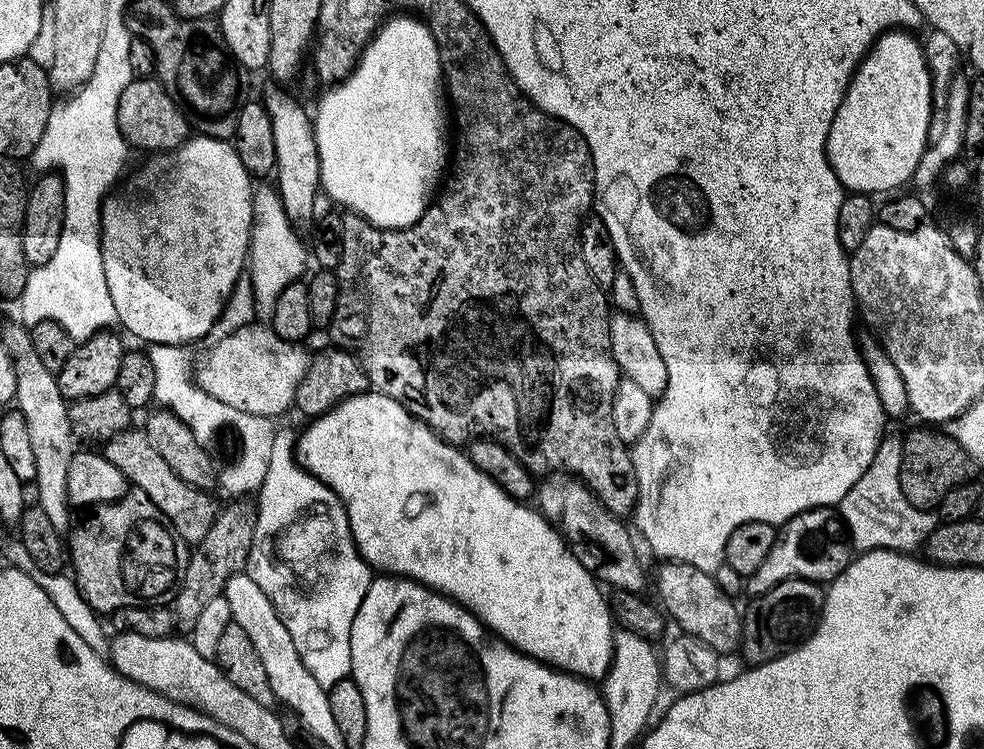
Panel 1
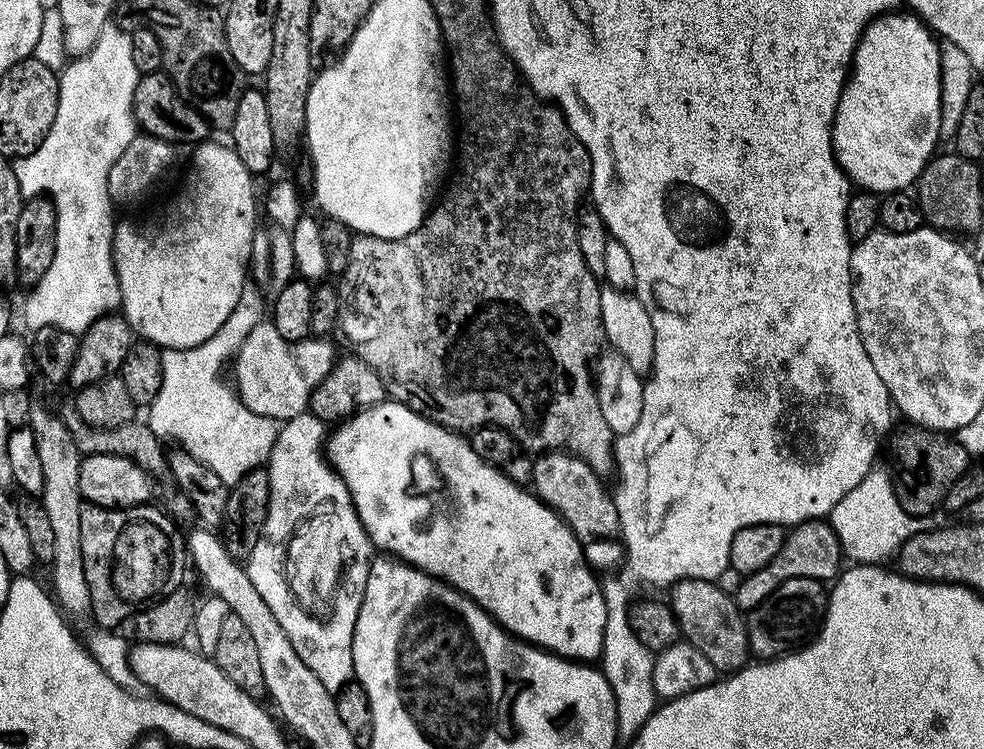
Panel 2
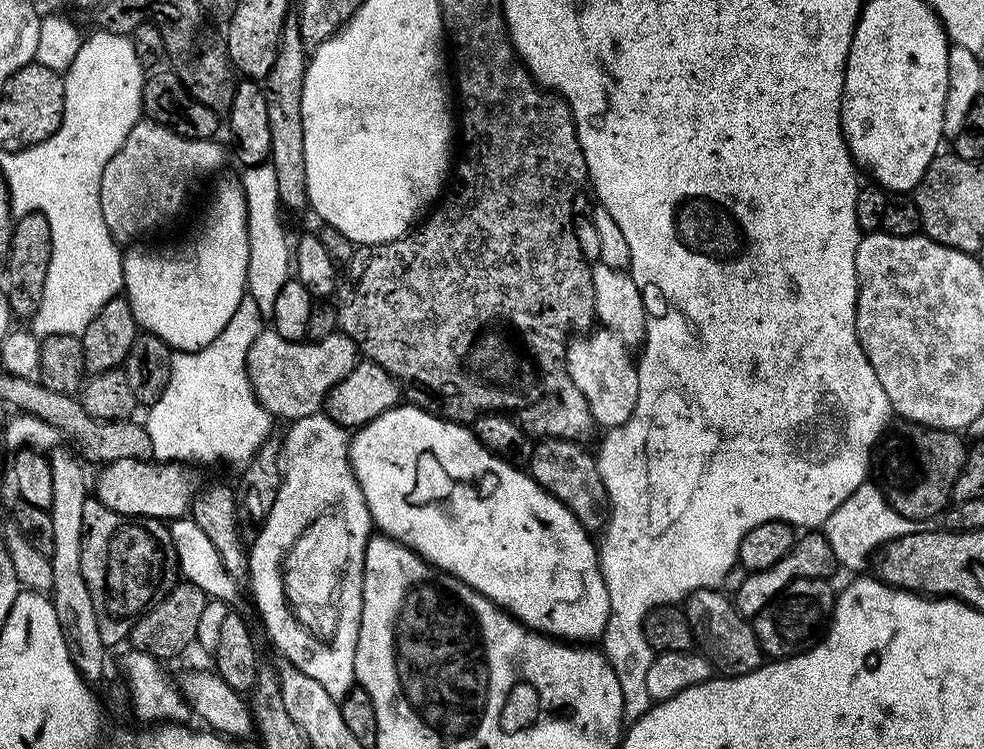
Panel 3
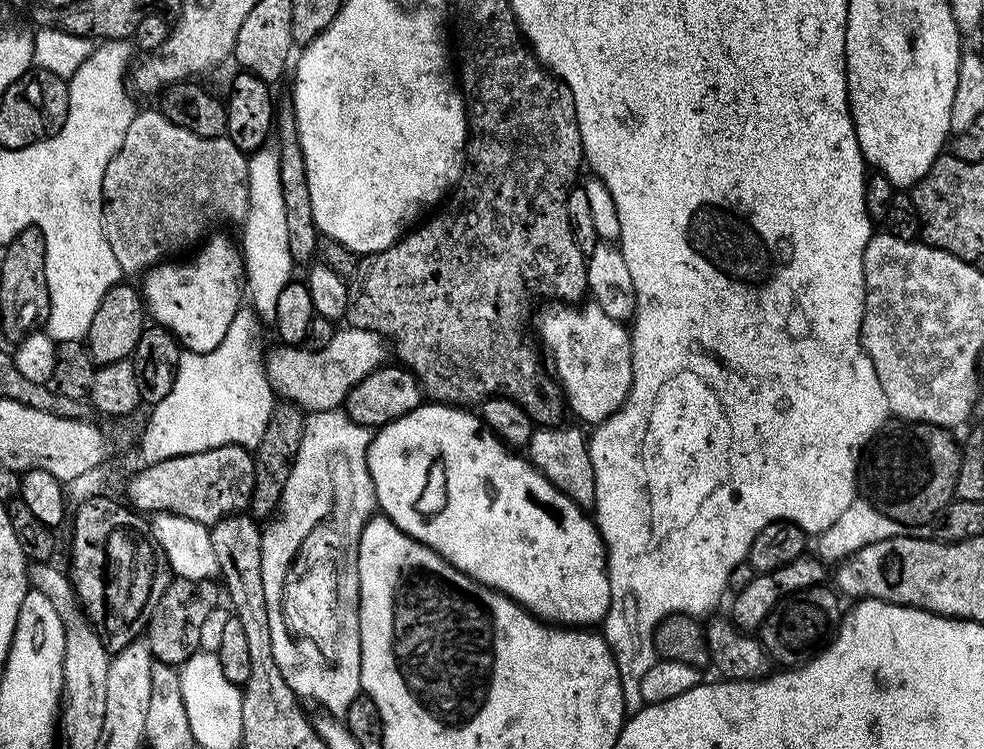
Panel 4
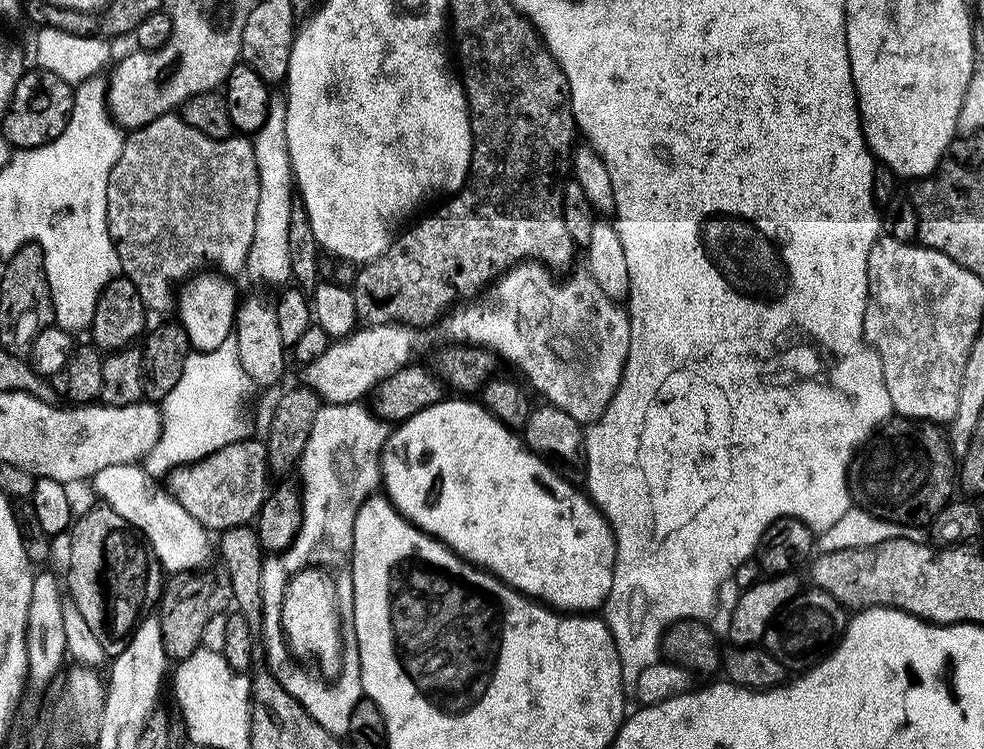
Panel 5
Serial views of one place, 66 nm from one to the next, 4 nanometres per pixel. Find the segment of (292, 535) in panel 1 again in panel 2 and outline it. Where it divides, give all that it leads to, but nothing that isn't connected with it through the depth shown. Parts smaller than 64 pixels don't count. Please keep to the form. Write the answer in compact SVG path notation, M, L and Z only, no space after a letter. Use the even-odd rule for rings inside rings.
M320 502L320 512L312 512L312 518L300 528L298 536L293 536L294 542L288 544L288 548L282 552L282 562L280 562L280 574L282 574L282 584L288 590L290 604L300 610L308 620L316 624L330 624L336 612L336 600L340 594L340 588L344 586L344 576L350 578L367 578L368 571L373 561L372 541L369 540L366 530L356 513L356 507L350 506L348 510L344 506L338 506L334 502Z

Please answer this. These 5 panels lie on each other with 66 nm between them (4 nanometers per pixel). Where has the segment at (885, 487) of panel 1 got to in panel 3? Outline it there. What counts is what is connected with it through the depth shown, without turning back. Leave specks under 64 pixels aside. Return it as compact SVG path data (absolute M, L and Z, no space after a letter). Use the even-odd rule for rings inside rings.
M867 480L856 491L850 494L846 501L834 513L827 516L822 526L823 535L830 542L837 563L841 567L854 570L863 566L872 550L877 551L891 540L912 533L935 531L936 524L931 520L912 520L898 514L888 502L883 489L881 490L873 481Z

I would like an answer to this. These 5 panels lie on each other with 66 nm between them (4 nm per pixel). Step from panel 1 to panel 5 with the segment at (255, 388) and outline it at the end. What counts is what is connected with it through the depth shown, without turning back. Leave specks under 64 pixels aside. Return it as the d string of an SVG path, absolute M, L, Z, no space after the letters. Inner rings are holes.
M369 323L357 327L355 332L329 343L322 358L314 358L303 369L303 383L317 393L325 404L354 403L365 399L390 374L413 363L420 336L411 324Z

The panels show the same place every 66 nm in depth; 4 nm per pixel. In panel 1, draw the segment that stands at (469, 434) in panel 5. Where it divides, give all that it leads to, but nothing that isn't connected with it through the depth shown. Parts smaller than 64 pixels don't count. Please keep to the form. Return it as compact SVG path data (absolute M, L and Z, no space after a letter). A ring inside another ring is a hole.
M375 390L346 398L326 414L315 417L309 424L312 425L304 433L302 431L299 433L295 457L300 461L301 468L308 471L311 476L318 477L322 483L330 486L330 490L334 490L334 494L338 494L348 515L356 548L360 551L361 558L368 563L369 568L380 574L416 580L427 588L449 596L457 604L462 605L466 611L474 613L489 632L505 640L511 648L516 648L526 656L533 656L541 664L547 664L561 672L571 672L573 676L581 677L589 682L596 682L607 676L608 668L612 664L612 633L614 631L609 601L600 593L602 588L598 580L582 566L570 549L568 541L535 507L527 508L530 507L527 503L513 500L457 445L447 444L431 428L426 427L415 416L411 416L401 404L394 402L394 398L384 396Z

